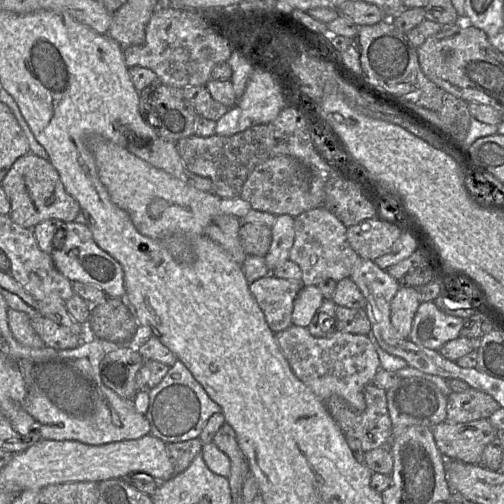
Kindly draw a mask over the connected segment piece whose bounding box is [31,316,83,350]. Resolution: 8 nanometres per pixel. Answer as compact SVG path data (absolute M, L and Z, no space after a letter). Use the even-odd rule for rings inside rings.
M46 317L31 318L31 325L45 344L44 347L64 350L76 348L82 343L83 336L77 336L67 327Z

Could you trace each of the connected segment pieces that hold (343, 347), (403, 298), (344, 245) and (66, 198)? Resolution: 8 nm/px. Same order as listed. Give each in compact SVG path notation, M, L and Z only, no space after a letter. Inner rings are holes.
M292 324L275 333L276 341L298 379L323 402L332 396L344 398L356 411L364 411L364 388L372 383L381 368L378 354L368 335L334 331L326 337L314 337L307 327Z
M401 284L391 301L391 324L403 339L409 339L412 322L420 305L418 289Z
M325 206L315 207L295 217L294 241L288 259L300 267L304 286L318 285L328 278L338 282L350 277L360 256L351 247L346 231L347 227Z
M31 152L14 162L1 186L11 204L10 218L27 229L33 229L45 220L72 222L81 211L77 200L66 192L60 175L51 162Z

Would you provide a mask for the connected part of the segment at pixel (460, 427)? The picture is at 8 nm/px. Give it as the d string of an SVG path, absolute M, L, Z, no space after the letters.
M487 418L457 424L444 421L431 429L436 445L446 460L471 464L481 463L485 447L500 433Z

